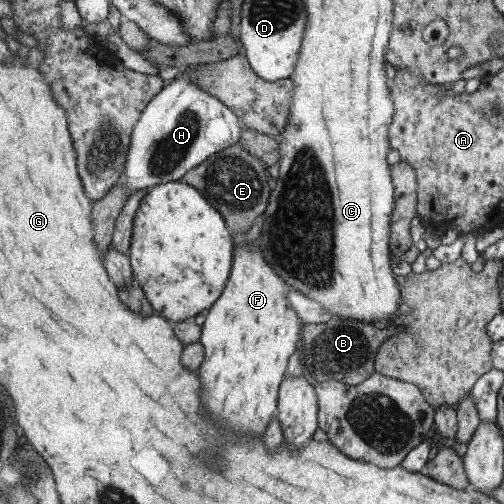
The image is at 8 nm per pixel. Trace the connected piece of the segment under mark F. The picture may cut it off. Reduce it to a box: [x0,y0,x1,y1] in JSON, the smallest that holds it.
[200,238,301,436]

